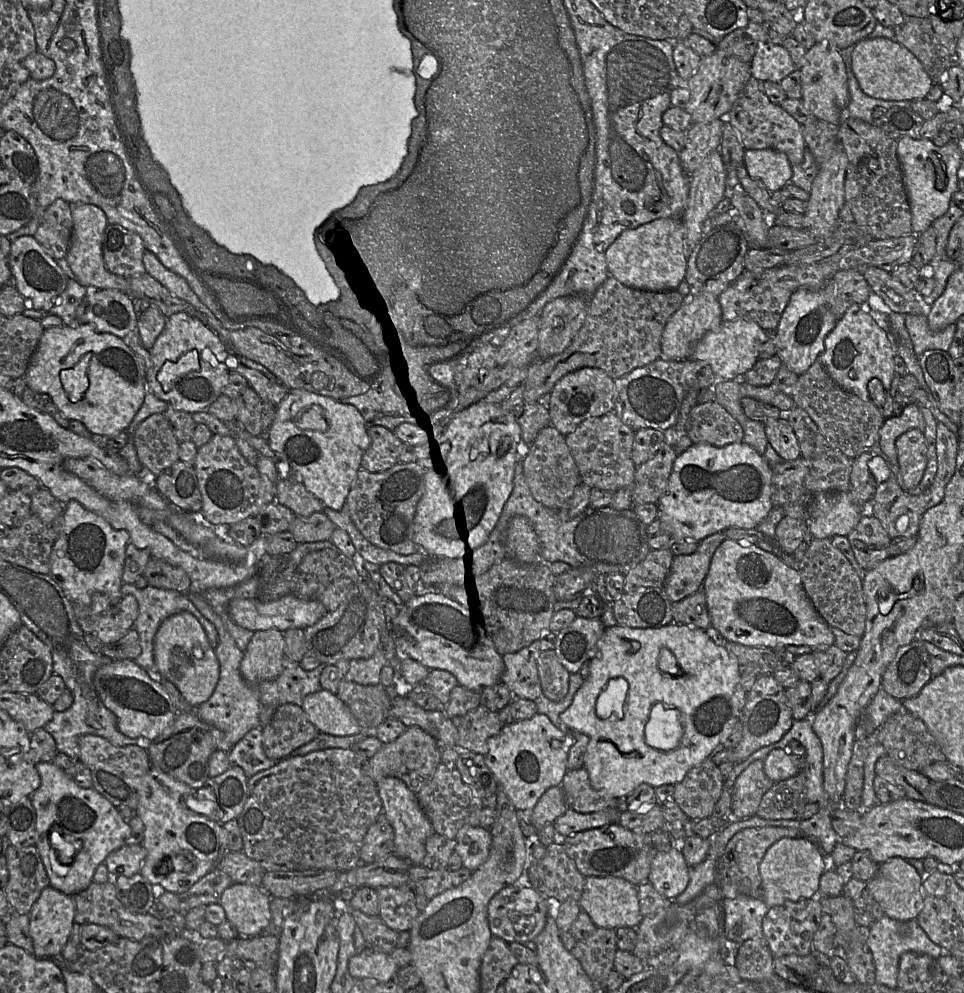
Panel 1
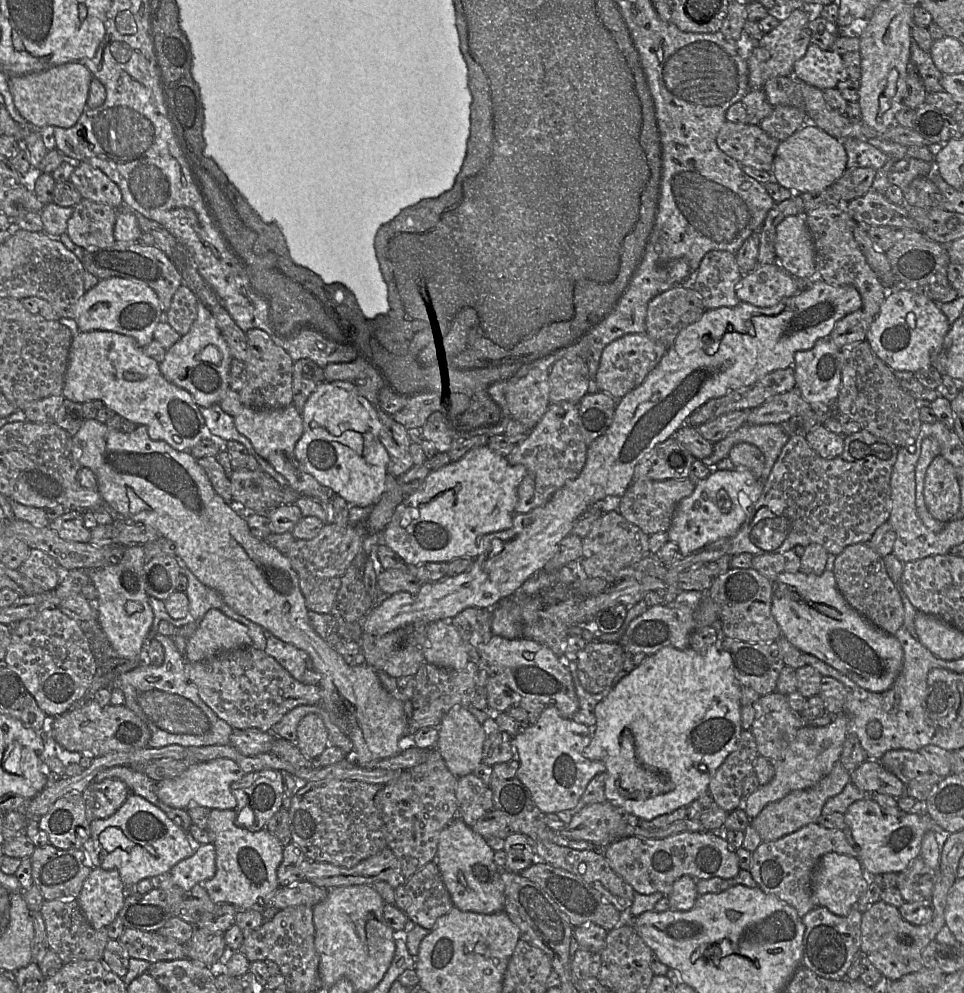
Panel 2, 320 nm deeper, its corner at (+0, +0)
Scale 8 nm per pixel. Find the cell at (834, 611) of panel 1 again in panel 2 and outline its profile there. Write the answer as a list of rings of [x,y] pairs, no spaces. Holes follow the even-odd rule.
[[[867,543],[849,545],[836,555],[832,572],[846,602],[871,624],[890,635],[894,635],[903,626],[905,612],[901,595],[886,571],[883,557],[875,553]]]

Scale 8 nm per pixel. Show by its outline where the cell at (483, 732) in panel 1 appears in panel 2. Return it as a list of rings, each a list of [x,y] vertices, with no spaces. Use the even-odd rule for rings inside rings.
[[[492,717],[482,723],[485,733],[482,762],[493,766],[515,759],[512,736],[499,728]]]

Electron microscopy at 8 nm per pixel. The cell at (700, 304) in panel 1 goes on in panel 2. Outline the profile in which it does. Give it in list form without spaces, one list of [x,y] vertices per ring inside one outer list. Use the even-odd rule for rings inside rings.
[[[775,261],[772,264],[758,265],[744,274],[736,295],[740,302],[764,308],[776,305],[782,299],[801,291],[798,279]]]

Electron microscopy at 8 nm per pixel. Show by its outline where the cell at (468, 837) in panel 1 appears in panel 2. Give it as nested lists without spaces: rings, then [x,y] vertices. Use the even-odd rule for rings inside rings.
[[[509,833],[504,838],[504,867],[513,873],[518,873],[535,863],[544,863],[535,853],[534,843],[520,833]]]

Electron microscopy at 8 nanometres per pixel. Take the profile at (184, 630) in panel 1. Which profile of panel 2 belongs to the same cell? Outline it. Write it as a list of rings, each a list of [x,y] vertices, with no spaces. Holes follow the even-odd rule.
[[[211,609],[189,637],[184,658],[187,662],[197,662],[251,644],[246,626],[217,609]]]

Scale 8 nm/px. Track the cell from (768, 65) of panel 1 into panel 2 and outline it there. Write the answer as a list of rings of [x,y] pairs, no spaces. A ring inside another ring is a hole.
[[[813,44],[808,47],[805,55],[794,64],[792,75],[796,79],[821,90],[836,88],[840,81],[849,78],[843,64],[842,55],[832,50],[823,50]]]

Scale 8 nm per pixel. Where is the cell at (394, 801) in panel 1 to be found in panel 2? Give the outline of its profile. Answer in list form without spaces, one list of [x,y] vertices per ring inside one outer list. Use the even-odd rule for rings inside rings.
[[[456,818],[445,827],[439,837],[435,863],[449,891],[454,907],[481,914],[504,911],[504,888],[501,880],[502,870],[494,860],[495,851],[486,843],[486,839],[474,832],[463,820]]]

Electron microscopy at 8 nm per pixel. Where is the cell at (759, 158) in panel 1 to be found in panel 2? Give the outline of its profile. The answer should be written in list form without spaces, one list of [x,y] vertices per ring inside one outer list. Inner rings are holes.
[[[803,125],[780,142],[773,160],[774,181],[795,193],[822,192],[831,187],[847,170],[843,142],[816,126]]]

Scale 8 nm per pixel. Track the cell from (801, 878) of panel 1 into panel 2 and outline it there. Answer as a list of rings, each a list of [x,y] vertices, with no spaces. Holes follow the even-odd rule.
[[[830,852],[818,861],[811,880],[811,894],[816,906],[827,908],[839,916],[846,916],[866,891],[870,876],[858,858],[850,855]]]

